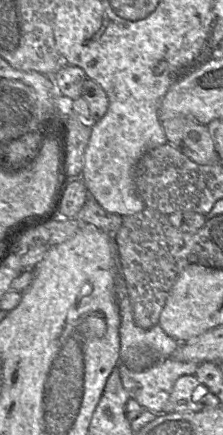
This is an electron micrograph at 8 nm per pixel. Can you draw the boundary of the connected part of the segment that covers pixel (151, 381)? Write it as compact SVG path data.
M169 357L142 371L133 371L122 363L119 363L118 367L122 385L129 398L136 400L144 409L154 413L164 413L164 407L176 380L183 375L194 375L197 366L198 364L193 362L180 362Z

